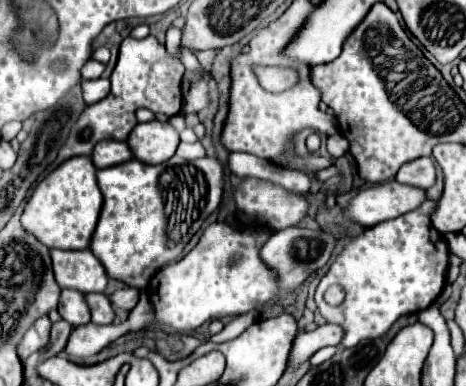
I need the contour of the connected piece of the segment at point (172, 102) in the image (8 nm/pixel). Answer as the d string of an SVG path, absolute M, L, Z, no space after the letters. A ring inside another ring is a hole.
M128 36L120 46L118 66L110 76L112 92L104 100L84 108L84 112L80 114L80 120L76 120L76 124L72 126L72 132L68 134L68 142L64 142L64 148L60 148L56 164L74 156L90 156L92 148L100 140L106 140L106 138L126 140L132 128L136 126L134 112L138 108L162 112L168 118L178 114L182 108L182 94L180 94L182 76L184 76L182 62L172 58L154 36L146 36L142 40Z

